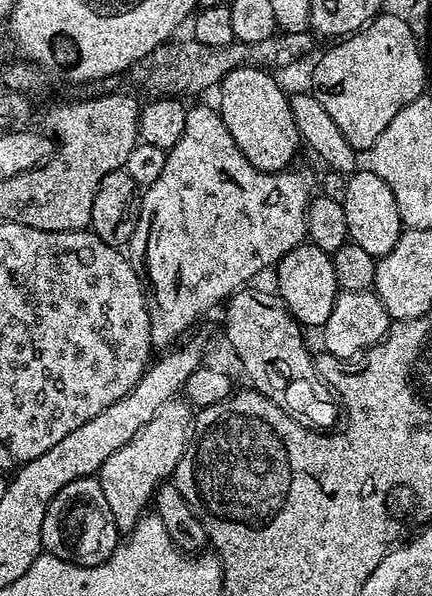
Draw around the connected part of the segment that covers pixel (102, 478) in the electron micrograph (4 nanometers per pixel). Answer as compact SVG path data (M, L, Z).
M171 399L158 407L155 416L130 437L113 456L100 466L96 478L102 485L102 493L116 526L121 532L131 532L137 521L151 504L156 488L174 472L182 453L191 438L192 411L187 402Z

